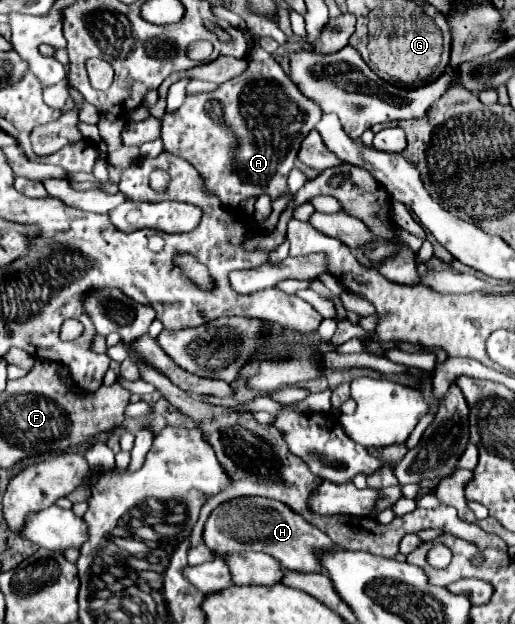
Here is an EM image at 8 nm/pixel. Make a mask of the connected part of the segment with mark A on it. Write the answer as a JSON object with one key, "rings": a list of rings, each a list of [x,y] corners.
{"rings":[[[258,48],[248,56],[246,72],[220,84],[214,92],[186,96],[184,104],[176,112],[162,116],[162,142],[166,152],[188,160],[198,170],[206,194],[214,194],[224,204],[236,208],[246,198],[268,194],[276,200],[288,194],[286,178],[294,168],[300,142],[314,130],[320,116],[320,108],[316,108],[316,104],[312,104],[312,100],[308,100],[308,96],[304,96],[292,80],[288,80],[288,74],[272,58],[272,54]]]}

